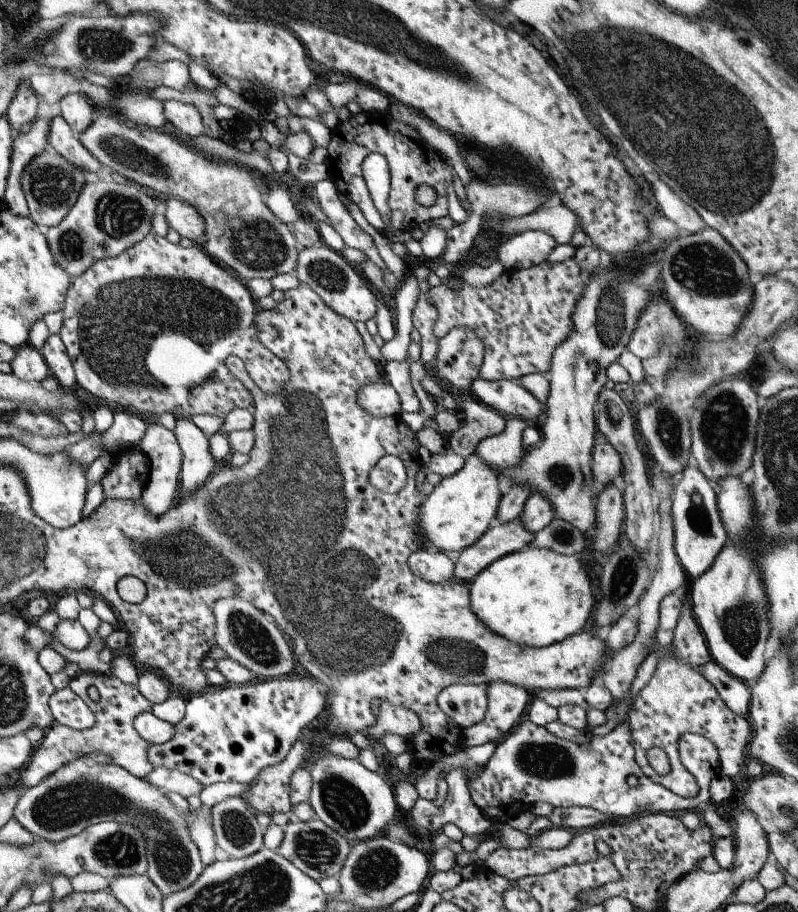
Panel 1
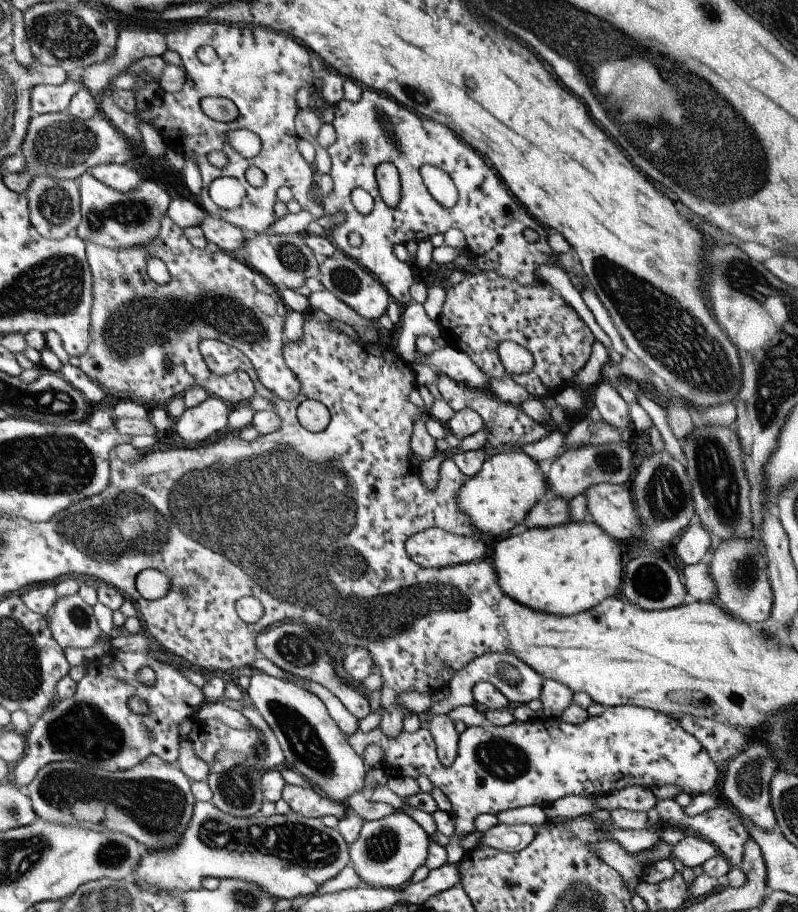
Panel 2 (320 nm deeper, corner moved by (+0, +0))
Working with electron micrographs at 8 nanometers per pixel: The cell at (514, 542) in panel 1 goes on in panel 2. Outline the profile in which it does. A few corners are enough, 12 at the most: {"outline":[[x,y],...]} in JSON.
{"outline":[[548,495],[526,514],[523,530],[570,521],[570,500]]}

